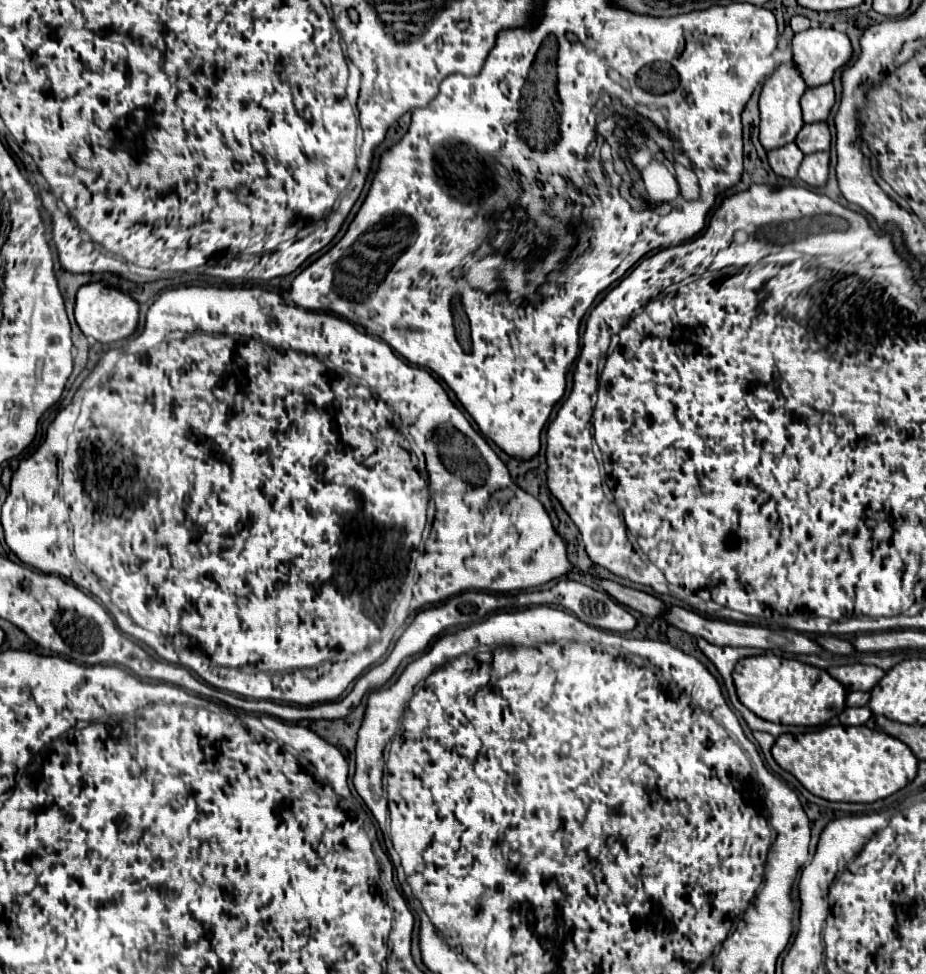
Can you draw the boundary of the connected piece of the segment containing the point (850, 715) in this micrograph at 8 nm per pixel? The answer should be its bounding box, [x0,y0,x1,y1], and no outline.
[839,707,871,725]

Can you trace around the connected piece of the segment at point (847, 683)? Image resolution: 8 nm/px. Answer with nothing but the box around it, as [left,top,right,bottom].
[827,665,885,691]

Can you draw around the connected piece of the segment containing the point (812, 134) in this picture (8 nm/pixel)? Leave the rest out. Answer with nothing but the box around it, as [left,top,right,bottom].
[795,123,831,155]

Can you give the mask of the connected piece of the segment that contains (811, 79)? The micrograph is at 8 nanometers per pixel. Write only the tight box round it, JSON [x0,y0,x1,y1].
[793,27,853,87]

